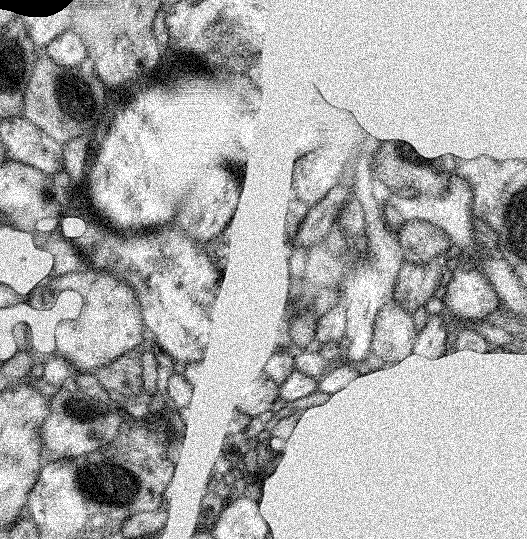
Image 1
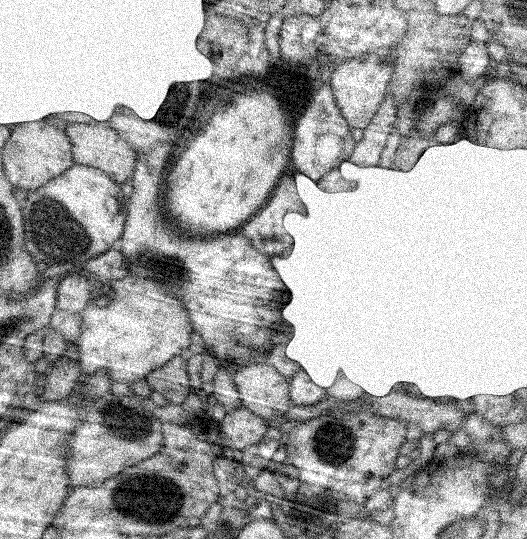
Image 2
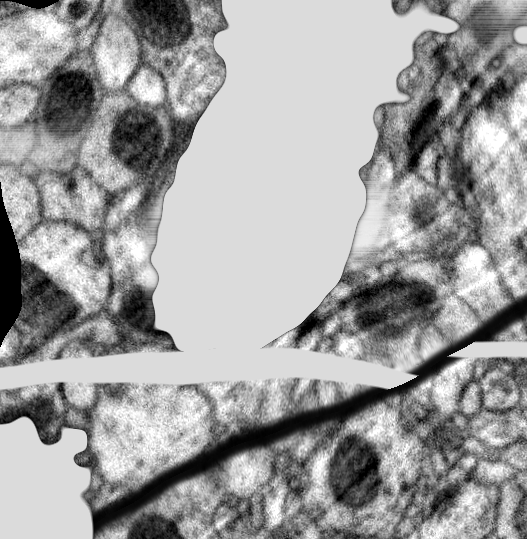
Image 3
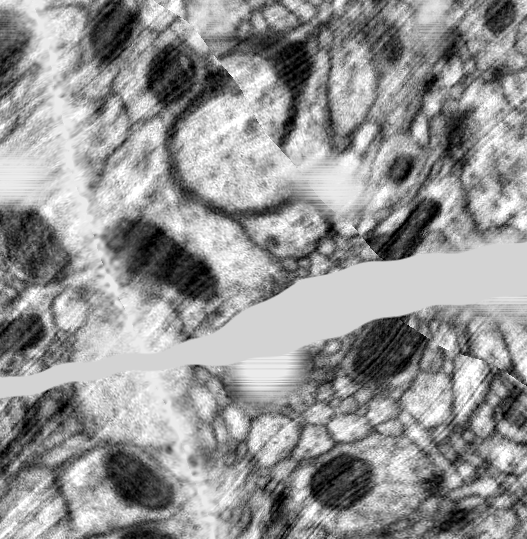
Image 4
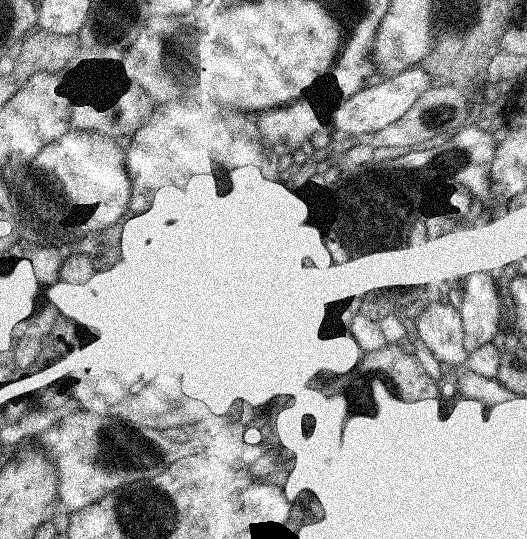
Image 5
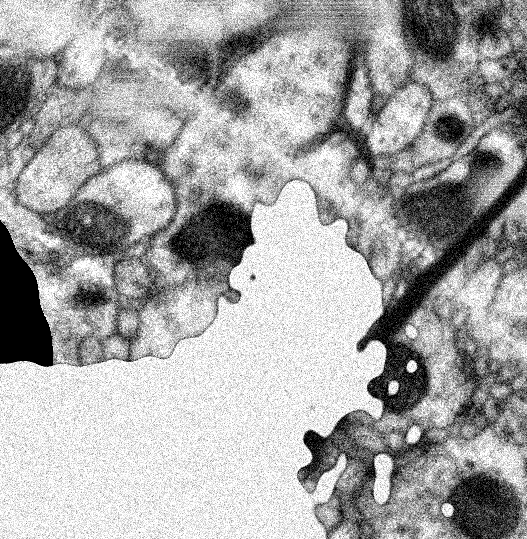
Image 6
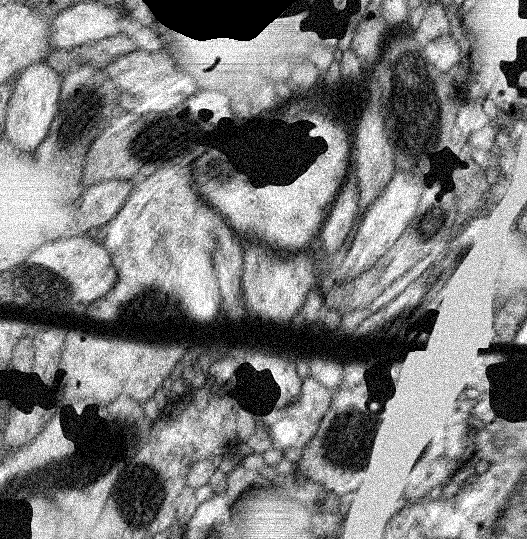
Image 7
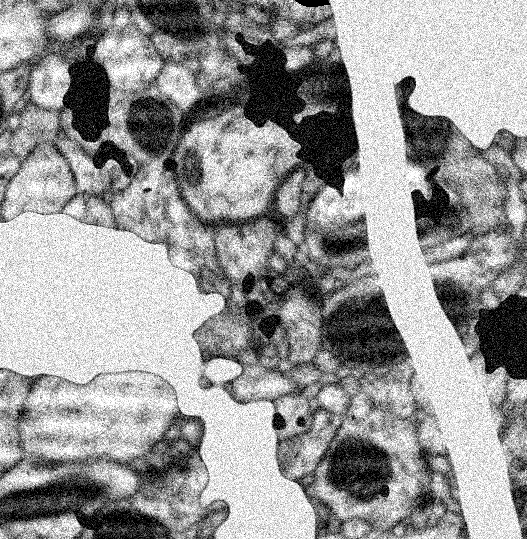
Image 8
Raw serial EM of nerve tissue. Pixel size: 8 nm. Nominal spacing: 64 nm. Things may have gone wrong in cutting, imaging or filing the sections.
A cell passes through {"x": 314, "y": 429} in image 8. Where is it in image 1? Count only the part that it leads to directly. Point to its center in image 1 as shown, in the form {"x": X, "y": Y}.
{"x": 299, "y": 386}

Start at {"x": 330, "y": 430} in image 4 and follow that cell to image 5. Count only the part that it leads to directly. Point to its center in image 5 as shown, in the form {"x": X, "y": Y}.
{"x": 367, "y": 334}

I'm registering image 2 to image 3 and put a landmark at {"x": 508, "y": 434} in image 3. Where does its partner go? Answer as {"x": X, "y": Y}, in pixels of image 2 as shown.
{"x": 503, "y": 412}

